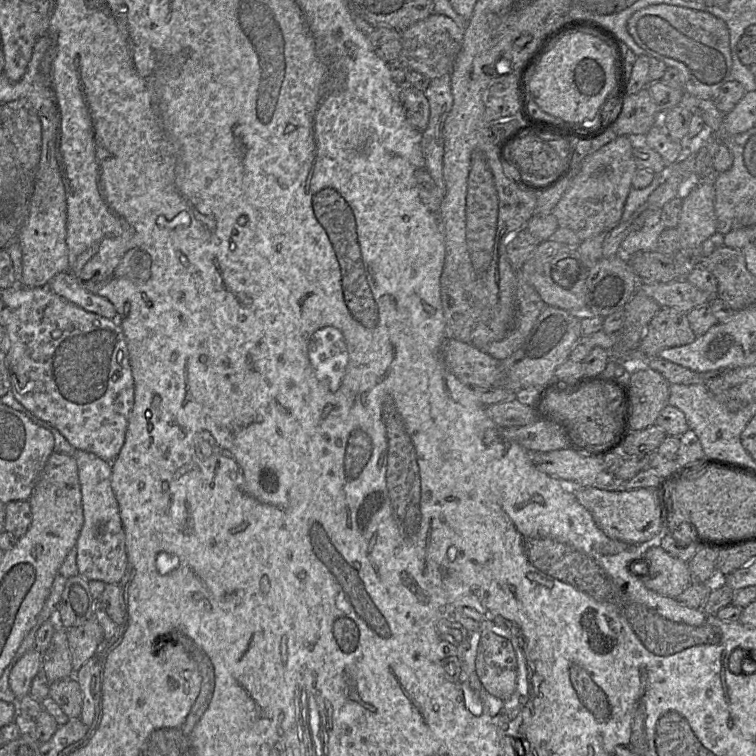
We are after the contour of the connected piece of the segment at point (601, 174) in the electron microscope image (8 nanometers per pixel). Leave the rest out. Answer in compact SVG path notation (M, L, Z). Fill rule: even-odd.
M617 136L599 150L589 153L552 211L558 225L571 229L578 238L585 241L595 235L608 233L620 222L632 181L638 169L633 157L634 139Z

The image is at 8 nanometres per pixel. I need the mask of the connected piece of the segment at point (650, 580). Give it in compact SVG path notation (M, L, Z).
M645 546L645 555L631 562L630 573L665 597L676 598L690 585L688 563L672 557L660 546Z

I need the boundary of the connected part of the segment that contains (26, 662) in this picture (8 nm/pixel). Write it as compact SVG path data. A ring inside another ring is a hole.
M33 648L25 653L12 668L9 687L17 701L29 695L32 681L42 668L42 654Z

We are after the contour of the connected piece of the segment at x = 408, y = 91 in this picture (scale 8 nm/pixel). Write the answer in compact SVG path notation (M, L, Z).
M408 81L399 83L398 90L409 123L416 130L423 132L427 128L430 114L427 98Z

